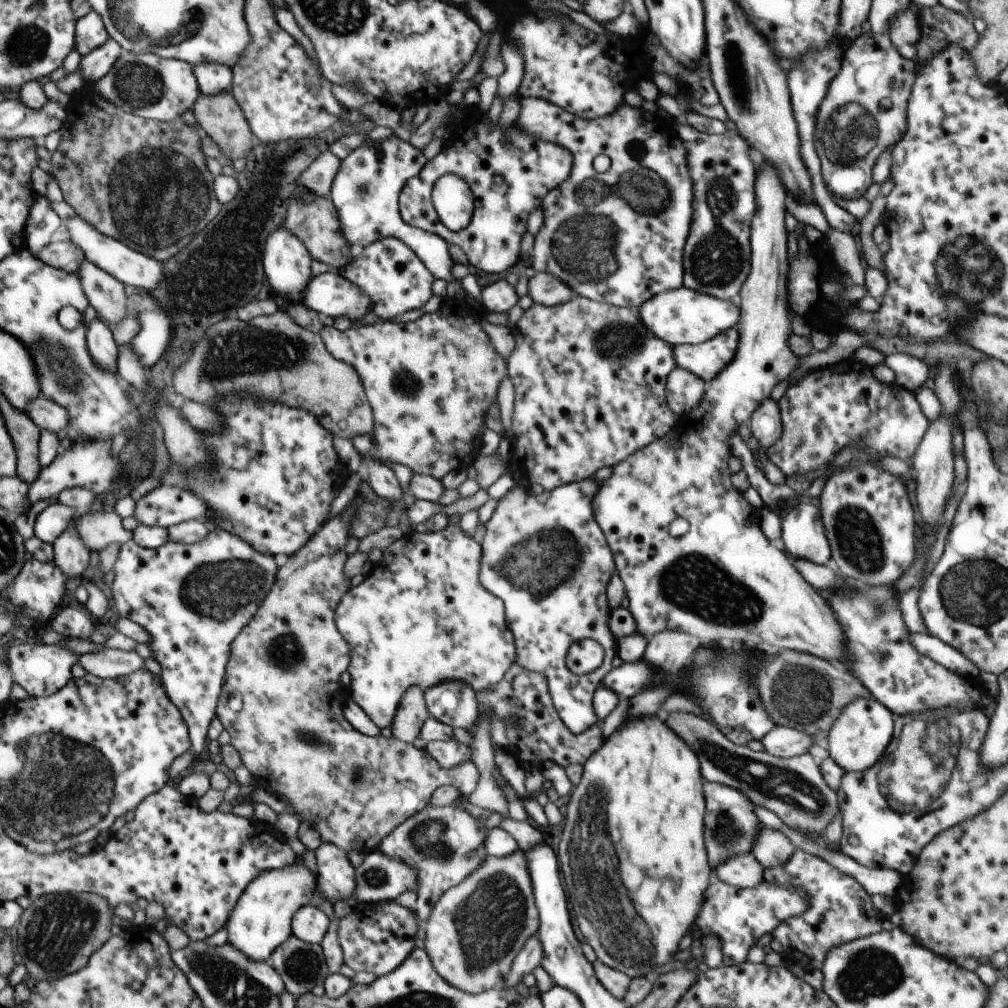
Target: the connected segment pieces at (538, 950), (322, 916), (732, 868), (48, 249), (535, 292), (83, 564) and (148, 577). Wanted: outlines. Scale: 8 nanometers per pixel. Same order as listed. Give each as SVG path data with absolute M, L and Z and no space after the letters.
M534 933L522 947L519 955L512 963L511 971L505 977L503 989L517 985L522 982L522 977L528 972L532 972L543 959L543 946L538 933Z
M313 904L303 906L292 917L292 932L308 944L321 944L330 924L329 916Z
M748 853L729 858L720 865L720 870L716 870L716 874L720 881L745 889L762 884L765 880L763 877L765 870L757 862L757 858L752 853Z
M71 240L50 243L36 257L50 266L58 267L68 273L77 273L86 260L84 251Z
M536 273L529 280L529 296L534 303L551 307L569 301L576 296L564 281L550 273Z
M75 517L71 525L53 544L55 552L53 562L60 567L60 570L64 571L64 574L68 575L68 578L84 580L82 574L88 568L90 550L83 545L82 539L75 529L77 518Z
M214 529L197 543L169 540L157 549L138 546L133 540L121 545L113 566L112 598L121 617L137 622L150 634L153 659L160 664L161 679L167 694L182 712L190 727L193 750L206 756L210 722L218 716L218 702L226 680L232 641L251 621L274 584L277 570L274 557L262 554L245 540L222 529Z

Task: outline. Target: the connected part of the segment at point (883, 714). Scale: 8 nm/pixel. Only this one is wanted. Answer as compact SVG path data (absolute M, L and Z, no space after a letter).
M875 698L856 699L844 707L842 714L834 721L829 730L826 743L832 760L846 773L863 773L882 759L893 737L893 713Z

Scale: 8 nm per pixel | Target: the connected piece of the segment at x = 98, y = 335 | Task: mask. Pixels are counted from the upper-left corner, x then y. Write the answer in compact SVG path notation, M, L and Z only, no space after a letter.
M97 317L88 326L86 337L87 349L95 363L102 370L117 374L119 348L112 331Z

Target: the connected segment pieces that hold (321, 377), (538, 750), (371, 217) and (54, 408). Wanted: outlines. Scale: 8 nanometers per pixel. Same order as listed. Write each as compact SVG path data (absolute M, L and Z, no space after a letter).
M283 308L270 316L259 316L246 322L224 320L212 326L193 350L188 361L173 376L172 391L185 399L212 408L226 393L254 393L263 399L311 412L333 436L352 440L354 436L372 434L373 410L356 369L332 356L319 334L301 327Z
M516 660L498 684L478 691L476 696L479 718L486 709L491 710L493 745L512 752L527 773L541 773L546 761L561 767L583 765L604 741L601 726L594 725L579 735L572 734L554 706L545 674L525 669Z
M395 134L380 142L367 139L341 160L329 197L336 207L342 234L350 245L360 244L366 248L384 237L397 238L416 253L435 279L450 282L455 262L449 244L440 235L404 222L399 209L399 196L405 182L418 176L428 161L419 148Z
M40 396L26 406L26 414L39 426L40 430L64 432L69 428L69 414L64 406L54 399Z

